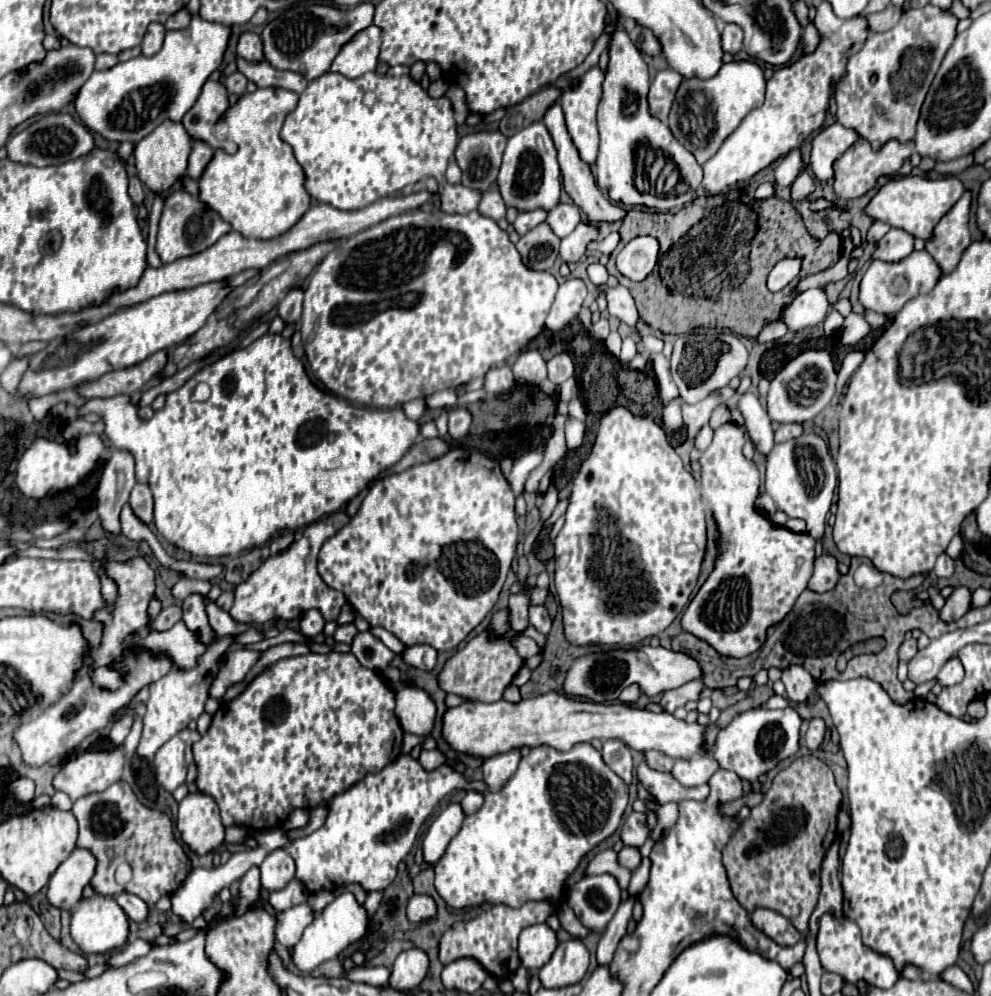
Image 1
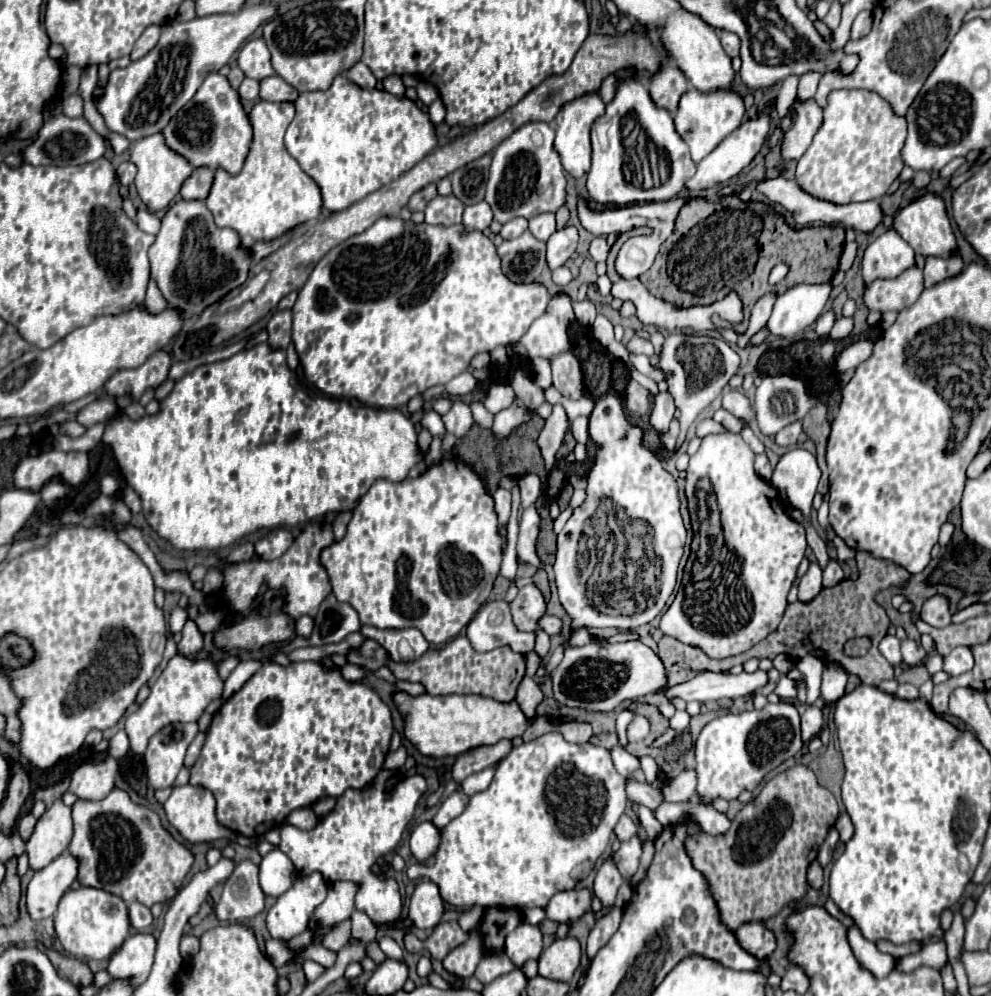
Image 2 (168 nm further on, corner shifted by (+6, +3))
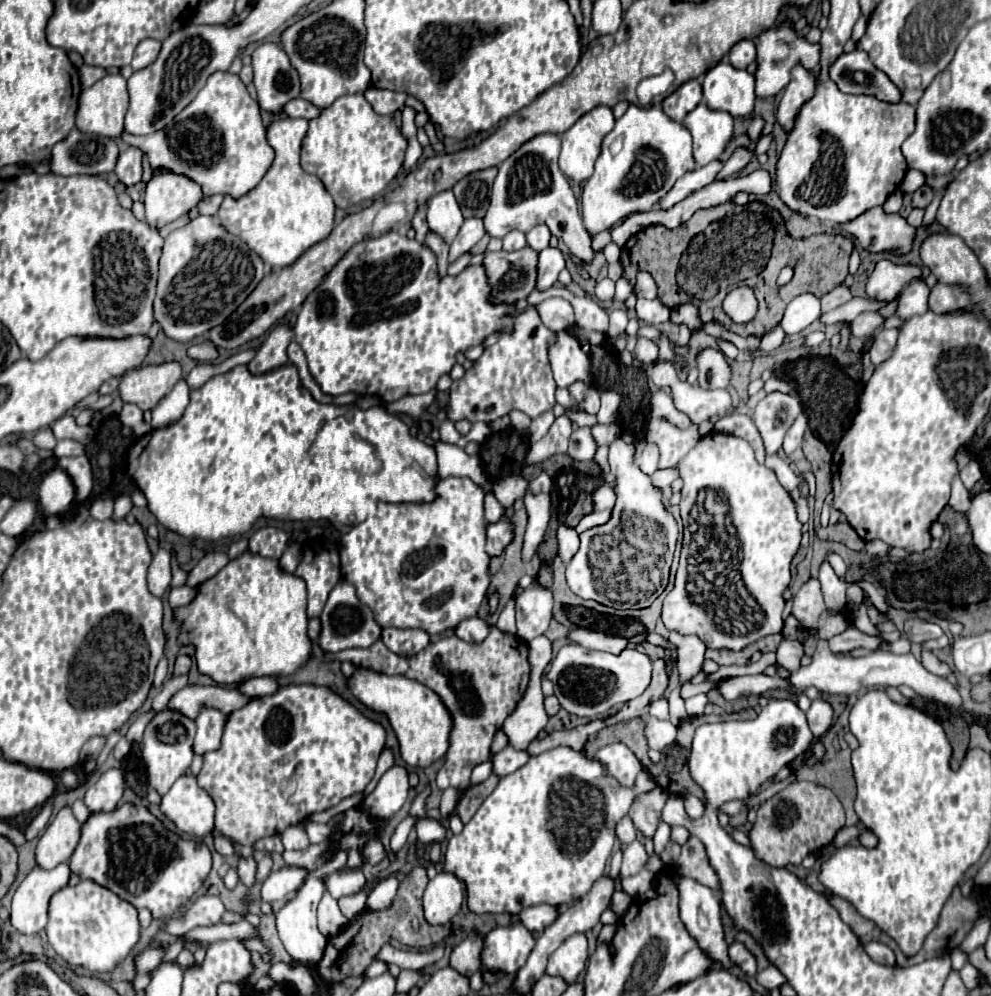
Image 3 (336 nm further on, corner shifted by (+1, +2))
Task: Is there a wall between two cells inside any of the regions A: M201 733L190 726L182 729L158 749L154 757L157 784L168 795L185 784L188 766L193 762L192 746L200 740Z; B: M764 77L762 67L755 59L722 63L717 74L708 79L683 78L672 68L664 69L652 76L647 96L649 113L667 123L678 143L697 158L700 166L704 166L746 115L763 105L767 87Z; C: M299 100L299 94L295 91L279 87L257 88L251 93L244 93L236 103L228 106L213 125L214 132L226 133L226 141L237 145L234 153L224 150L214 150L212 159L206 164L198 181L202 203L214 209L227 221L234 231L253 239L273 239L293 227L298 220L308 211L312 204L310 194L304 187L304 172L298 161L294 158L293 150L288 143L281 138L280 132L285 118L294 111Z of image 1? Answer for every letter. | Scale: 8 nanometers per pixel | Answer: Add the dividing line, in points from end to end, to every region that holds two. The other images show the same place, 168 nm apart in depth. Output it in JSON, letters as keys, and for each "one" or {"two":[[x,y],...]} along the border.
{"A":"one","B":{"two":[[683,78],[675,90],[667,122]]},"C":"one"}

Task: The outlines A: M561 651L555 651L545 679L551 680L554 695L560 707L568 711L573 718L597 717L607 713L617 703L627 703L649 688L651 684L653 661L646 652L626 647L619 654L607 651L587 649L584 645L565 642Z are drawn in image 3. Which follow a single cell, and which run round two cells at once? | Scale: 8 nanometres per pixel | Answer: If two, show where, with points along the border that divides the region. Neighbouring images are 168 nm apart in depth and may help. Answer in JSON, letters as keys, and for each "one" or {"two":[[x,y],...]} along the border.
{"A":"one"}

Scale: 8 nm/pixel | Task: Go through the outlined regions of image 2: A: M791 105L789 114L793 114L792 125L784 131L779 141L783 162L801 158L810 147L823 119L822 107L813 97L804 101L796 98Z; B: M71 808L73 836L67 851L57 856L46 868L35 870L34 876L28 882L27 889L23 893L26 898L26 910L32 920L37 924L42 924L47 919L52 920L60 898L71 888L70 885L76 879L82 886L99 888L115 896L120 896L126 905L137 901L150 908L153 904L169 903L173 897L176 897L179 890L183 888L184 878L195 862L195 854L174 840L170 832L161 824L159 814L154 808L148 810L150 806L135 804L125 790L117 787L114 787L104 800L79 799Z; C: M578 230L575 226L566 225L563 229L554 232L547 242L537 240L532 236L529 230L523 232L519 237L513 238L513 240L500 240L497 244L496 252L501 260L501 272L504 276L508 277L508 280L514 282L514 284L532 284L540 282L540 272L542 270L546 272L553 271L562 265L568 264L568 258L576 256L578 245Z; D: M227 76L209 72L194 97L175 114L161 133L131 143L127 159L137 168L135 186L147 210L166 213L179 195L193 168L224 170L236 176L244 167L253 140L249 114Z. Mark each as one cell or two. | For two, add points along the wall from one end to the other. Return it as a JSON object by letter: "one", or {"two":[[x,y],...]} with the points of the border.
{"A":"one","B":{"two":[[67,851],[77,861],[77,878]]},"C":{"two":[[545,242],[544,256],[547,269]]},"D":{"two":[[161,132],[163,141],[193,167]]}}

